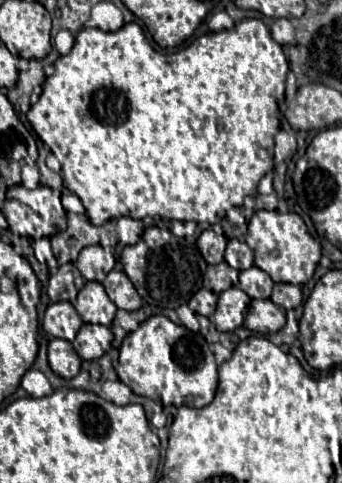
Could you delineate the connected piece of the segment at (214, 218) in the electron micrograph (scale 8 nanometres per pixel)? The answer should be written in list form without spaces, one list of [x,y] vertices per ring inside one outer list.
[[[246,19],[240,25],[240,33],[236,29],[208,33],[198,37],[186,49],[162,55],[150,47],[144,37],[144,31],[136,23],[126,23],[122,29],[114,33],[104,33],[100,29],[84,27],[80,29],[76,43],[68,55],[62,55],[54,63],[56,71],[46,79],[42,95],[38,103],[28,111],[28,121],[38,137],[50,147],[50,151],[62,163],[62,179],[64,185],[76,193],[86,207],[86,215],[92,225],[102,225],[110,219],[118,219],[128,215],[132,219],[144,217],[162,217],[162,219],[178,219],[178,221],[196,221],[196,223],[220,223],[228,209],[240,207],[246,197],[256,197],[258,181],[273,169],[274,137],[280,130],[280,109],[278,101],[285,99],[285,81],[289,72],[289,63],[282,47],[272,39],[270,29],[260,19]]]

